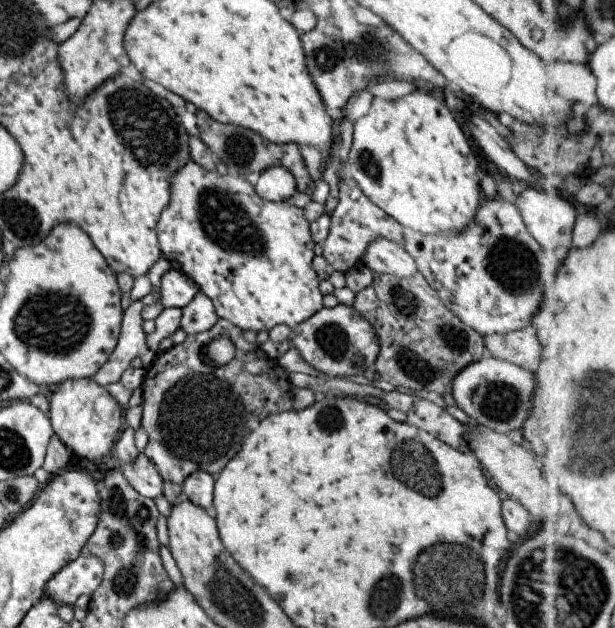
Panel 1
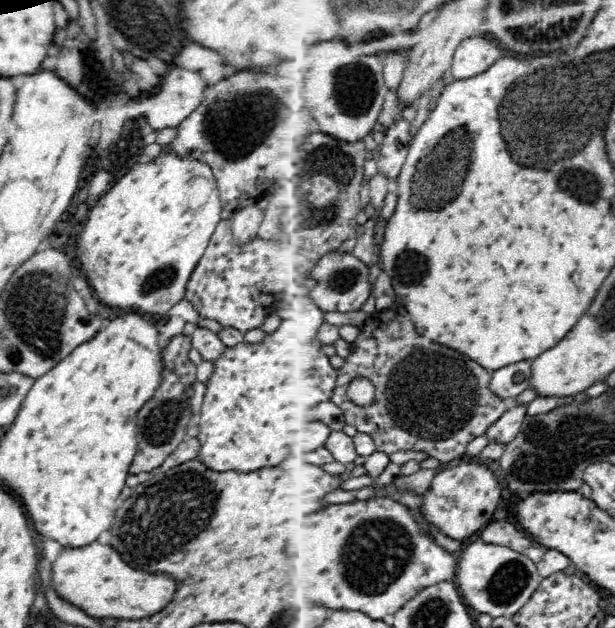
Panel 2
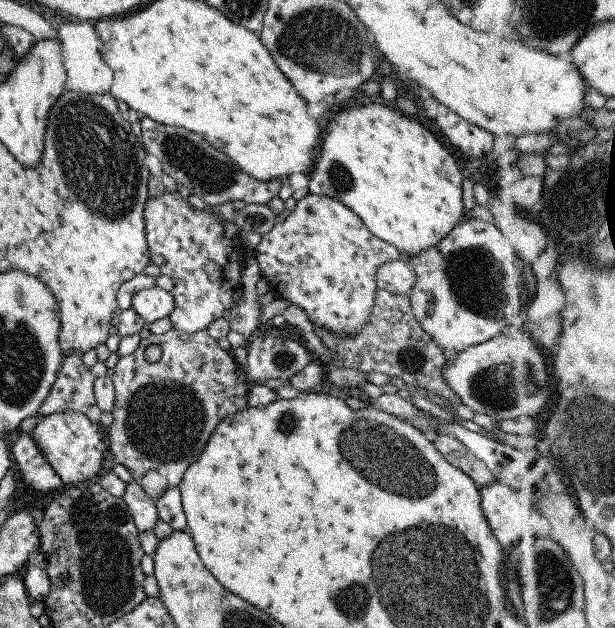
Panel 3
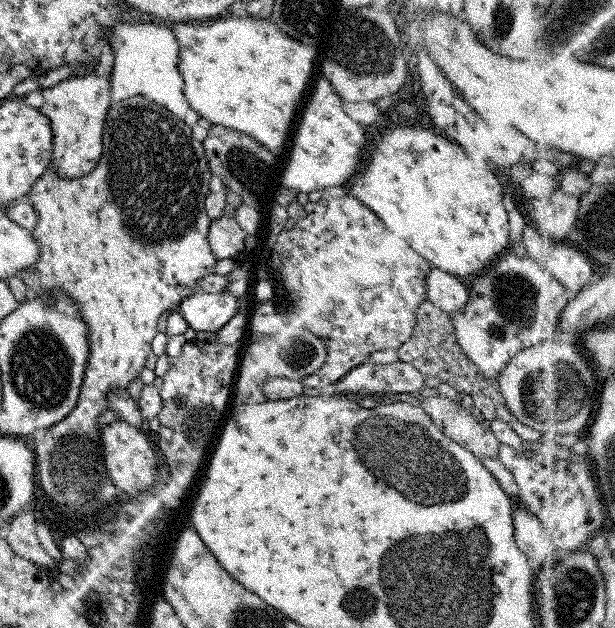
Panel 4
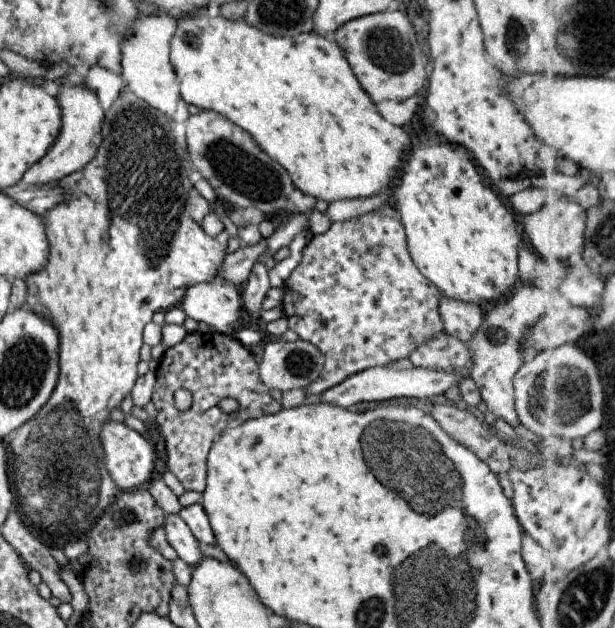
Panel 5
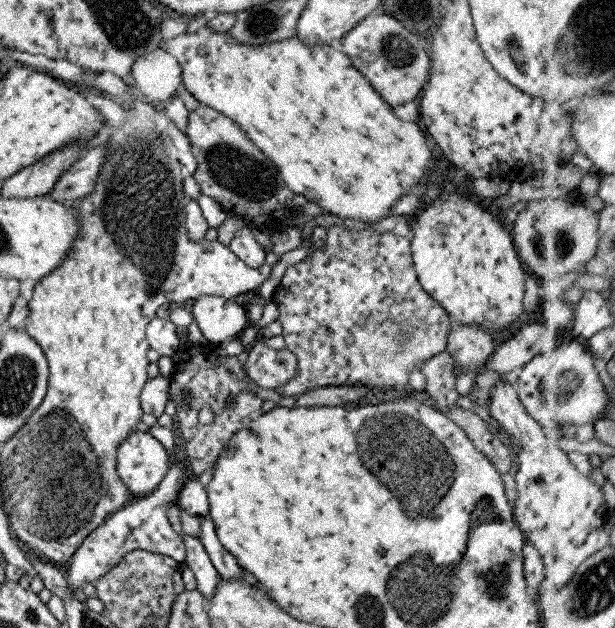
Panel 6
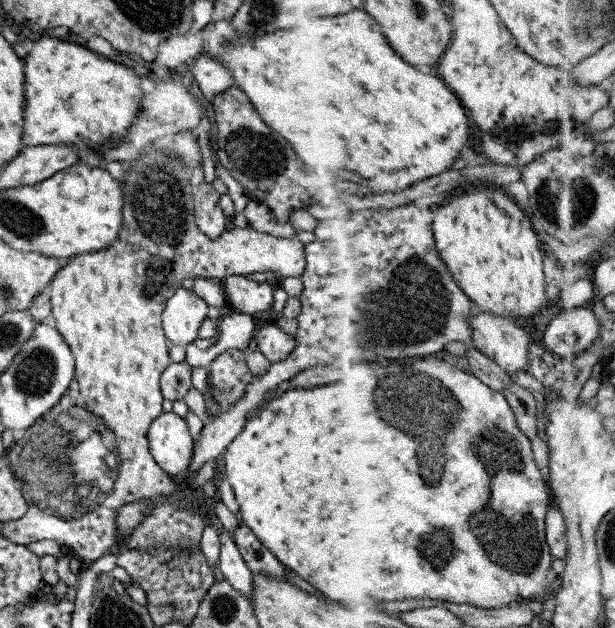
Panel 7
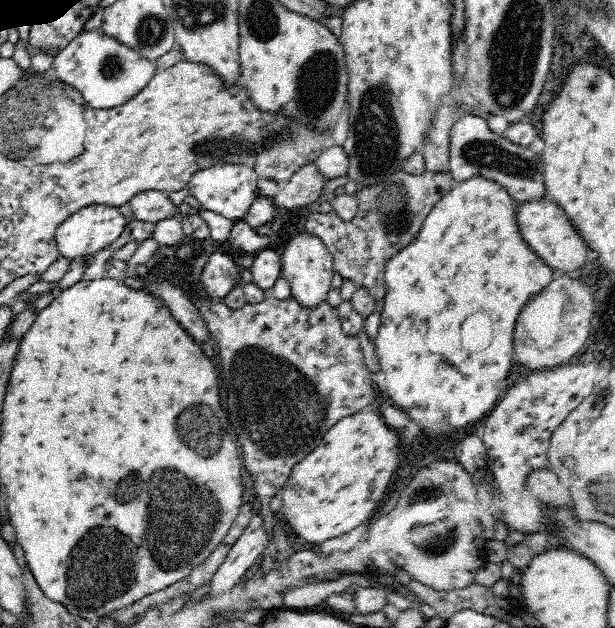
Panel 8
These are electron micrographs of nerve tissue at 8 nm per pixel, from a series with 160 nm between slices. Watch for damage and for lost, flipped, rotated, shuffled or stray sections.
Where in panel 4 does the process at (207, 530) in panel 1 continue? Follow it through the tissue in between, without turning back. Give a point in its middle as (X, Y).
(233, 621)

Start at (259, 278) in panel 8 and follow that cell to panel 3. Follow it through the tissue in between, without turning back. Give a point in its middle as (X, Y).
(155, 304)

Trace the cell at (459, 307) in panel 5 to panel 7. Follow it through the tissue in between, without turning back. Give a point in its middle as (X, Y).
(500, 340)

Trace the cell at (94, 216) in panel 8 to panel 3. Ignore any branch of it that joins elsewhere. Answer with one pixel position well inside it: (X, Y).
(75, 451)

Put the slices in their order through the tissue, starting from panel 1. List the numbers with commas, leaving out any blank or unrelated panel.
1, 2, 3, 4, 5, 6, 7, 8

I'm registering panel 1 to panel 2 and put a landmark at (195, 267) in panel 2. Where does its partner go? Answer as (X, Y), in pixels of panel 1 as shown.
(382, 214)

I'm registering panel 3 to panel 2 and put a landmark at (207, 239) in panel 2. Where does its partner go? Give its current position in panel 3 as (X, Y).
(366, 223)

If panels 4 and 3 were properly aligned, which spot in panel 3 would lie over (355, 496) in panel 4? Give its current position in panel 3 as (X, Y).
(340, 499)

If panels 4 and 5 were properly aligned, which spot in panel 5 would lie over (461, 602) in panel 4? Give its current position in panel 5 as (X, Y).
(465, 610)

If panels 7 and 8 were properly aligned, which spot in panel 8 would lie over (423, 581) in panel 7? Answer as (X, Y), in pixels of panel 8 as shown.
(29, 509)

